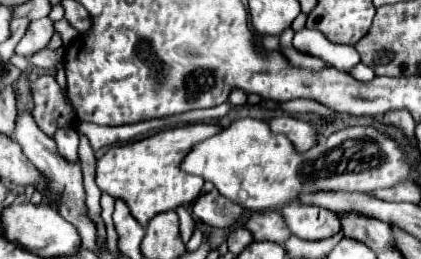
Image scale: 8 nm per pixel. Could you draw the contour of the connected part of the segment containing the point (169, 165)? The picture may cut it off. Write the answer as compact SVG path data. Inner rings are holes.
M192 123L192 125L160 131L152 137L134 143L114 145L98 159L96 185L100 191L112 195L114 199L122 199L130 207L132 217L142 227L146 227L154 215L176 209L178 205L186 205L202 193L204 179L182 173L178 165L192 145L212 137L216 131L220 131L220 127L216 125Z

